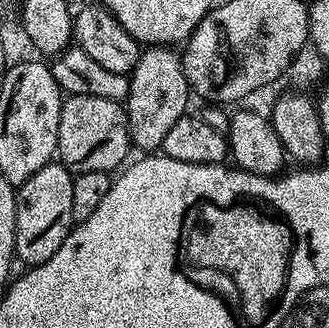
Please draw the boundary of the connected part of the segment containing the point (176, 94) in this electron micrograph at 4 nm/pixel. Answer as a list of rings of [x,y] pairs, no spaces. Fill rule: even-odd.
[[[146,46],[139,53],[138,62],[130,71],[130,91],[124,105],[128,116],[130,141],[142,152],[159,149],[176,120],[180,120],[191,109],[192,91],[182,67],[181,57],[168,46]]]

